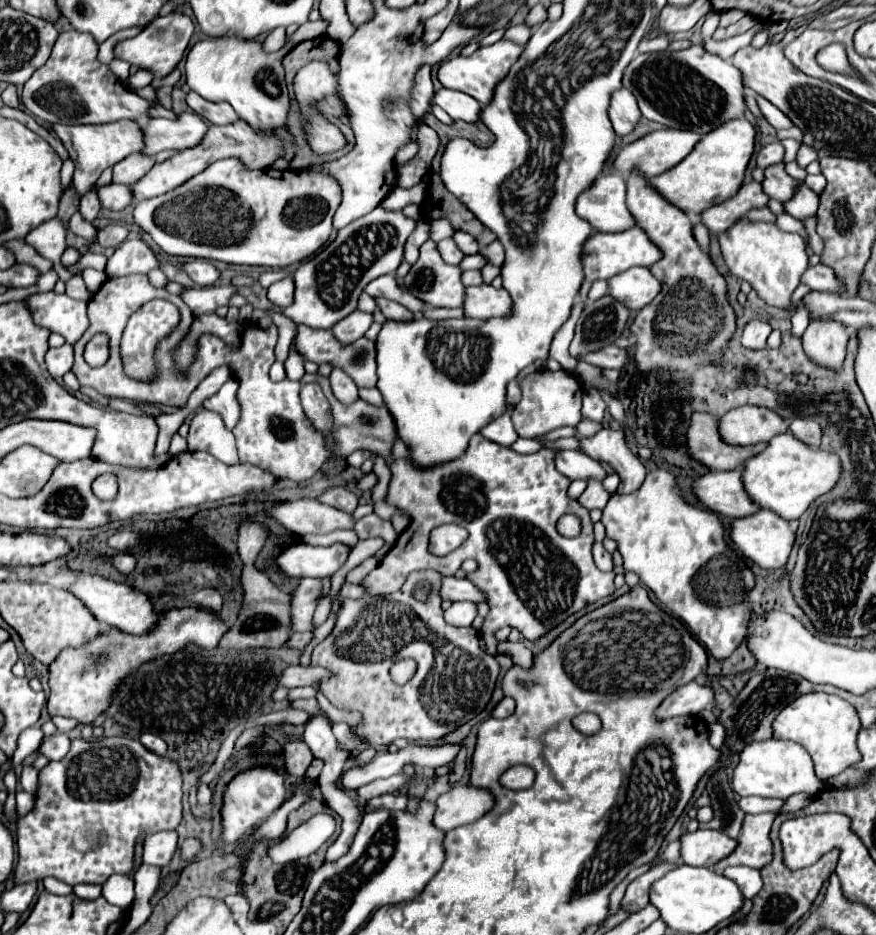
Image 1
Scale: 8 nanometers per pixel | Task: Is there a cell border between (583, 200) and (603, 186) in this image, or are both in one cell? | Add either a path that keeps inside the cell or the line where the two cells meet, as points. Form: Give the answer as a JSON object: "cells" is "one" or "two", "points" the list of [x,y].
{"cells":"one","points":[[592,193]]}

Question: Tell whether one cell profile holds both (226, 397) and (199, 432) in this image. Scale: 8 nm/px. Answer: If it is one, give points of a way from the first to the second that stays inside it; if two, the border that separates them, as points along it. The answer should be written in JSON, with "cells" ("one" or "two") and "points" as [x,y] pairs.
{"cells":"two","points":[[202,407],[206,408],[207,410],[219,413],[222,416],[226,429],[231,430]]}

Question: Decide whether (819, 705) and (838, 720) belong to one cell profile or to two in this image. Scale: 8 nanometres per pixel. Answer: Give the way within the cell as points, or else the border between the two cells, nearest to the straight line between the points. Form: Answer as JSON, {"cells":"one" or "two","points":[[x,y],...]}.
{"cells":"one","points":[[829,714]]}

